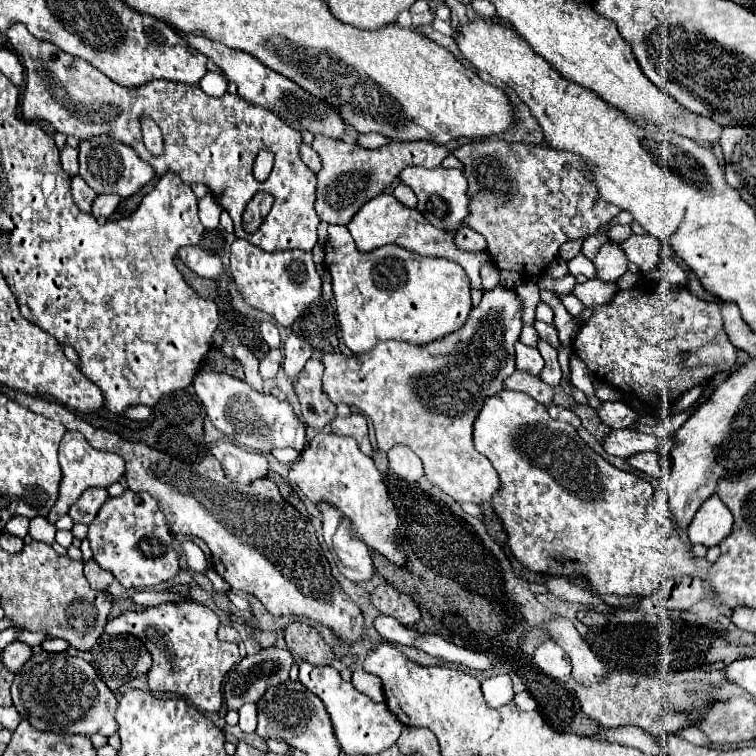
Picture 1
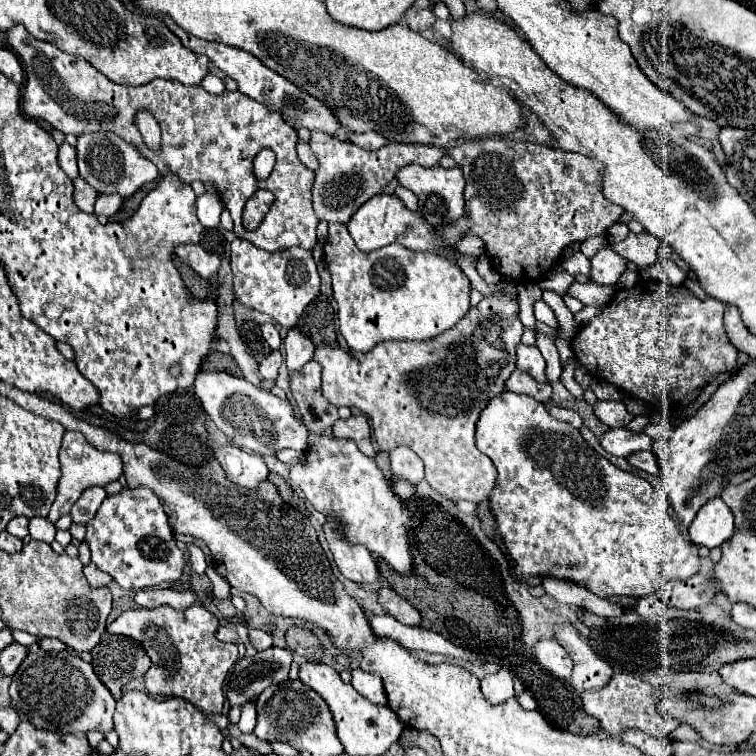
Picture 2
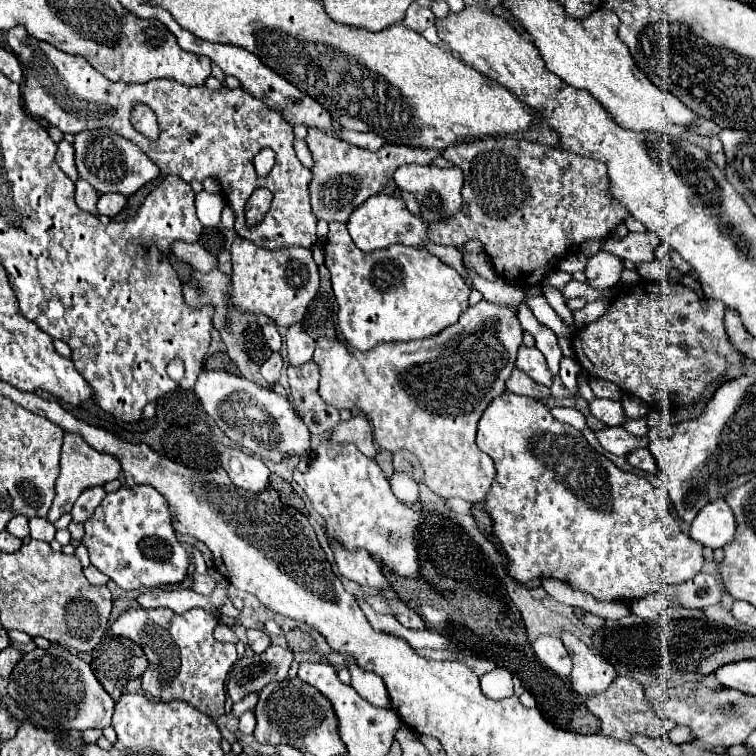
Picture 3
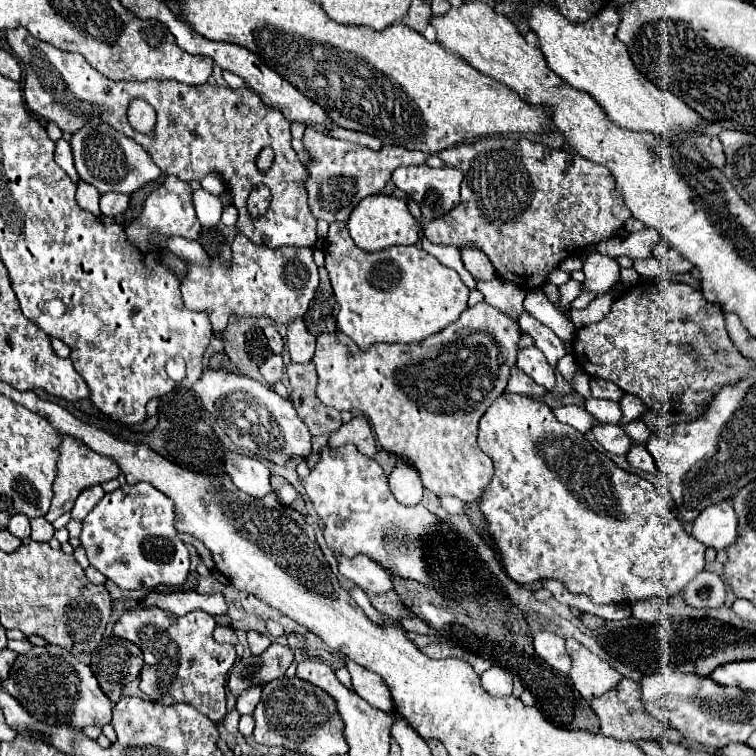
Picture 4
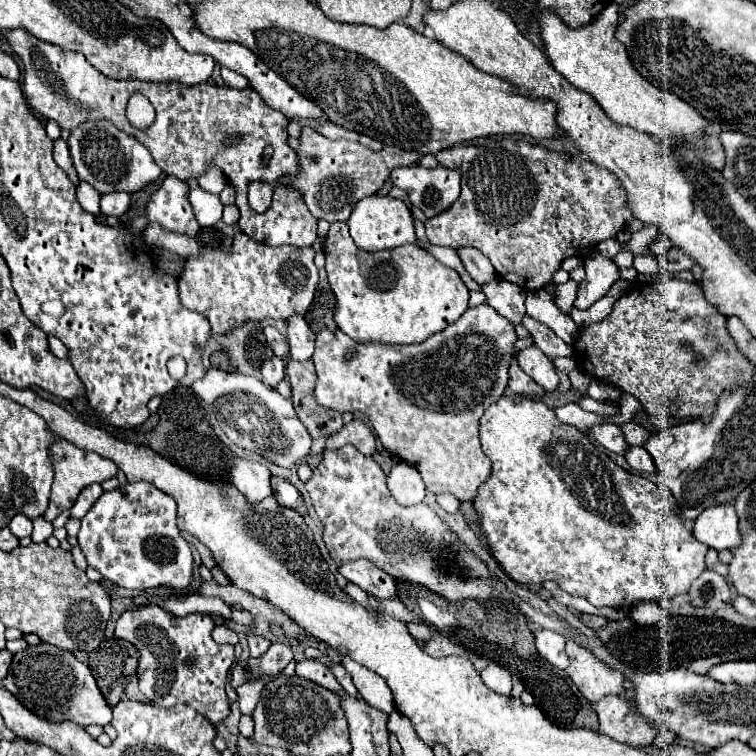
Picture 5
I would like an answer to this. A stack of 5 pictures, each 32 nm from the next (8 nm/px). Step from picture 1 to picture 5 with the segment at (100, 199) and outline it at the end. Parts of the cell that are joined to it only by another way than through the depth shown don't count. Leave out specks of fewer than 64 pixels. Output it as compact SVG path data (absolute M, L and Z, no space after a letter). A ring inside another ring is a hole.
M110 192L104 194L100 200L100 208L104 216L122 216L130 206L130 194L122 192Z

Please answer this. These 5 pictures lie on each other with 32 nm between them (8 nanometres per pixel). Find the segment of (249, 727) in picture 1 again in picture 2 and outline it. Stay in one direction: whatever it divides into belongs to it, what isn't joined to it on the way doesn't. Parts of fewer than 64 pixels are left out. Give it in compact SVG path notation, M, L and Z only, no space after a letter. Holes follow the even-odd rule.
M246 704L246 706L242 708L238 728L240 728L244 734L250 734L250 732L254 732L254 726L256 726L256 706L254 706L254 704Z

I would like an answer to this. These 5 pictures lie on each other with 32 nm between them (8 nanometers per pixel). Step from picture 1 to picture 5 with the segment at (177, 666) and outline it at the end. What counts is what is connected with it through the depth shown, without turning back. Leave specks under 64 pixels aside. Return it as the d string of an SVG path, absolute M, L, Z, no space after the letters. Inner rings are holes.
M154 604L126 610L118 622L114 634L122 640L132 642L140 650L138 680L142 694L158 706L188 704L218 726L228 716L228 696L224 692L228 670L236 656L228 644L212 640L214 620L208 614L188 614L178 618ZM160 628L160 630L154 630Z

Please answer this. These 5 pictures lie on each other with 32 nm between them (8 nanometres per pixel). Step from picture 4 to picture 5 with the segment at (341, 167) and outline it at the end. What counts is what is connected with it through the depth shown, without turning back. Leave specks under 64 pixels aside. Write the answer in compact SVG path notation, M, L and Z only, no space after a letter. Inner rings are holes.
M310 126L302 128L300 148L298 148L298 162L302 166L302 174L296 178L282 178L284 184L298 188L308 204L308 210L326 222L348 220L352 208L364 198L376 194L384 182L388 180L390 172L398 166L418 164L422 154L400 150L394 146L384 146L380 152L372 152L362 144L350 140L330 140L316 132Z

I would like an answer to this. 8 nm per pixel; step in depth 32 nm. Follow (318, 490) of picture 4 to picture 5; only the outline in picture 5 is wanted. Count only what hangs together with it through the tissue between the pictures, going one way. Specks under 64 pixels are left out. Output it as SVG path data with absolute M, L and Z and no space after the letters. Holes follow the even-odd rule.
M352 444L342 446L340 450L324 450L322 462L312 472L312 478L304 482L304 486L318 518L324 524L324 544L338 566L346 560L368 558L390 576L422 584L452 602L464 598L506 600L516 604L522 614L540 628L550 628L560 634L566 632L566 624L520 602L500 580L492 578L486 564L482 564L482 560L476 558L476 554L470 552L426 504L416 504L412 508L398 504L386 486L386 474L382 468L372 458L360 454ZM450 552L454 552L454 564L468 572L466 578L462 578L456 570L448 576L440 572L440 558L448 556Z

